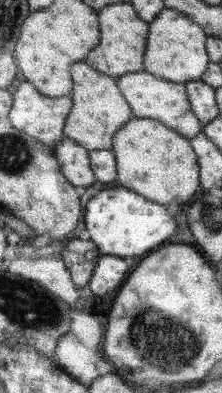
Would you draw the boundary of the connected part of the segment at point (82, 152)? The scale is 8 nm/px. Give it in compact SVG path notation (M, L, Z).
M63 137L53 149L60 171L71 184L83 190L83 186L91 186L95 182L88 149L67 137Z

